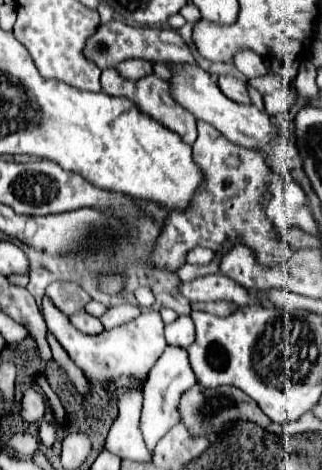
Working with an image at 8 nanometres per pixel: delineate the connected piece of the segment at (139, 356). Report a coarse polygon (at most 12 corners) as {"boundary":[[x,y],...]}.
{"boundary":[[47,297],[47,329],[91,381],[119,391],[165,349],[163,319],[145,311],[81,335]]}

